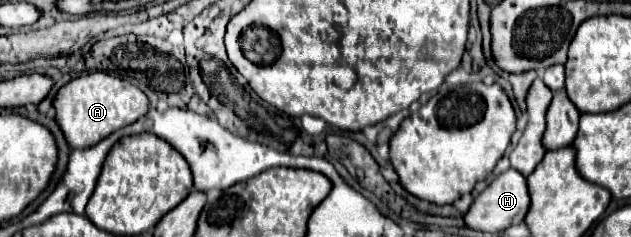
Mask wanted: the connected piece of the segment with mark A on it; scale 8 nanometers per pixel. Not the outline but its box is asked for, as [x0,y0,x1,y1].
[54,72,148,148]

